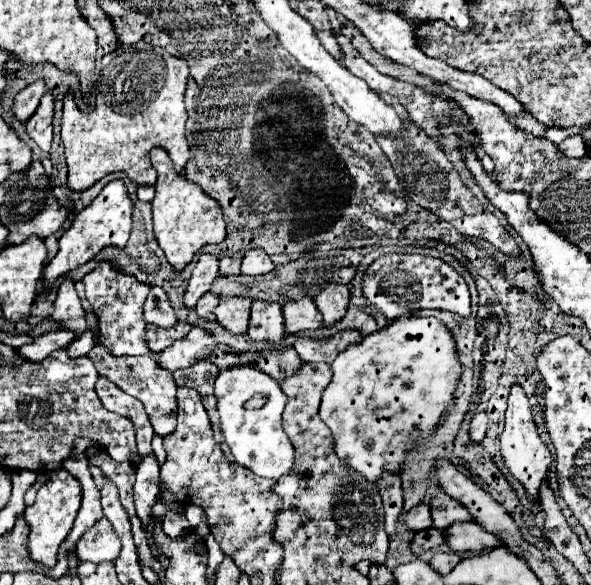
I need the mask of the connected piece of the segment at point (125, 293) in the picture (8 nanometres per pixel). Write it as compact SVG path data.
M100 262L94 272L84 276L86 298L94 308L100 328L100 344L108 348L112 356L150 356L156 358L156 352L150 352L144 344L144 298L150 292L148 284L138 282L134 276L116 272L110 262Z

